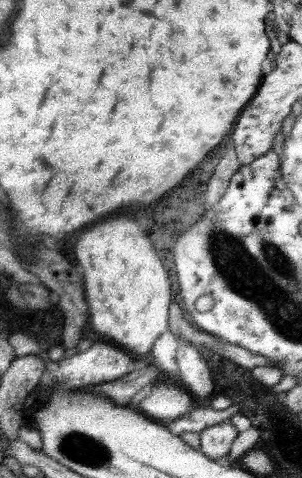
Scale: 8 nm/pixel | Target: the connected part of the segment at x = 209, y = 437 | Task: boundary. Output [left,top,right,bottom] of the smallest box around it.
[198,420,239,461]

